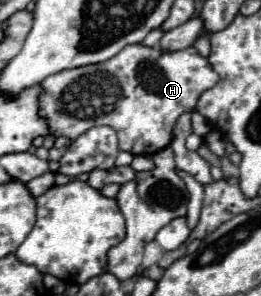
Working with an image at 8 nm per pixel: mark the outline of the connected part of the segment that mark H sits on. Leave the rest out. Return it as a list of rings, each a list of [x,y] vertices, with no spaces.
[[[126,45],[114,59],[46,77],[38,97],[38,115],[48,123],[54,137],[76,139],[96,125],[108,125],[116,131],[122,151],[154,155],[170,145],[176,119],[192,111],[198,97],[216,83],[218,75],[194,47],[162,51],[158,47]]]

